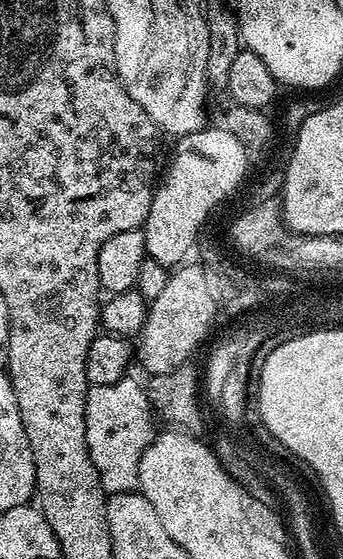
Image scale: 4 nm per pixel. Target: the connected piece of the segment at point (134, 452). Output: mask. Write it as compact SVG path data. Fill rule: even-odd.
M126 378L107 386L92 385L87 394L87 446L106 493L131 492L138 487L139 462L153 441L155 413L144 383Z

